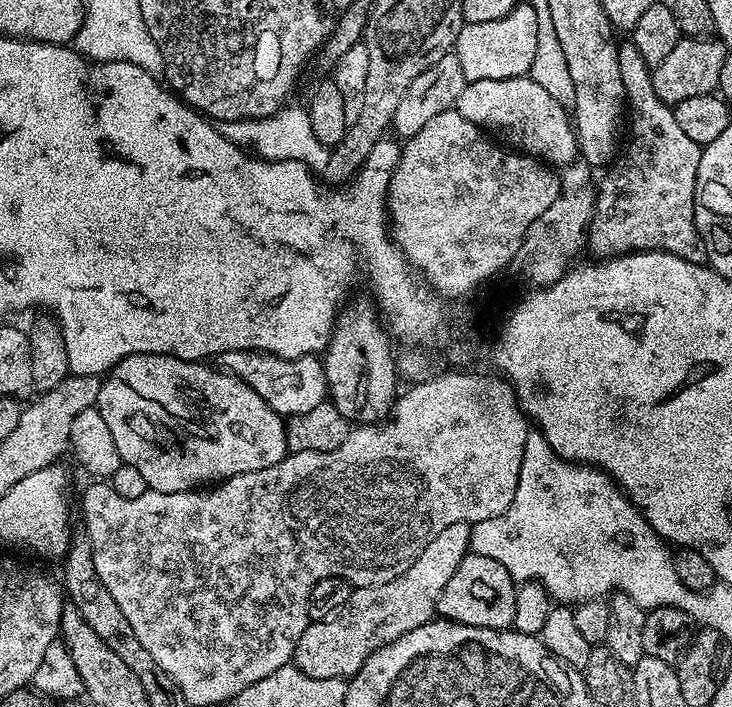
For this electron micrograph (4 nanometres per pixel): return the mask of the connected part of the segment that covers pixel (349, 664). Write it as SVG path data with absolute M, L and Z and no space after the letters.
M454 522L454 526L446 526L446 530L442 530L442 534L438 534L438 538L434 538L434 542L430 542L426 550L418 554L418 558L414 558L414 566L410 566L406 574L398 574L398 578L382 582L378 586L357 588L338 611L333 612L331 616L325 616L323 620L311 621L302 638L298 638L294 666L310 678L344 680L355 676L356 671L366 662L366 658L370 658L370 654L374 654L382 646L393 644L395 640L402 638L402 634L427 624L436 616L436 603L442 590L446 590L446 582L454 578L454 570L458 570L465 556L469 555L473 544L474 532L469 525Z

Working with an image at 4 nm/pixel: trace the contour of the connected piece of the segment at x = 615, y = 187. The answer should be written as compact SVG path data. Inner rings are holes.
M631 42L621 43L618 47L618 70L622 73L622 86L624 87L624 99L627 107L630 109L630 124L632 120L632 141L627 141L626 147L623 149L622 155L603 173L604 181L600 184L600 193L595 193L594 207L592 209L592 221L588 224L586 233L587 251L592 251L596 258L611 258L613 256L623 256L626 252L669 252L678 258L682 258L691 264L702 264L707 261L706 246L702 242L702 238L696 229L696 219L694 218L694 198L696 197L696 179L698 178L698 162L702 145L694 142L693 139L685 135L685 131L678 126L673 109L662 102L662 98L658 98L658 94L654 94L654 82L652 81L652 68L646 62L646 58L642 58L642 54L638 50L638 46L634 46Z

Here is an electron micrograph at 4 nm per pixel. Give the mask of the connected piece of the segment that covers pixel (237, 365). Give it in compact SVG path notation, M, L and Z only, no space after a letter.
M230 350L220 355L218 364L223 371L246 382L254 394L261 396L278 415L285 418L305 414L324 402L328 394L324 365L315 355L287 360L281 356L269 356L267 352Z

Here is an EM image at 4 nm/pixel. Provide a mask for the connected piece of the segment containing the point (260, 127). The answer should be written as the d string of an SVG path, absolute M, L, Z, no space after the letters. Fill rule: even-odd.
M286 106L273 116L263 116L257 120L226 120L219 125L221 134L238 147L251 150L262 160L297 160L308 165L313 173L323 173L329 145L314 138L314 126L310 126L310 114L307 107L292 108Z

